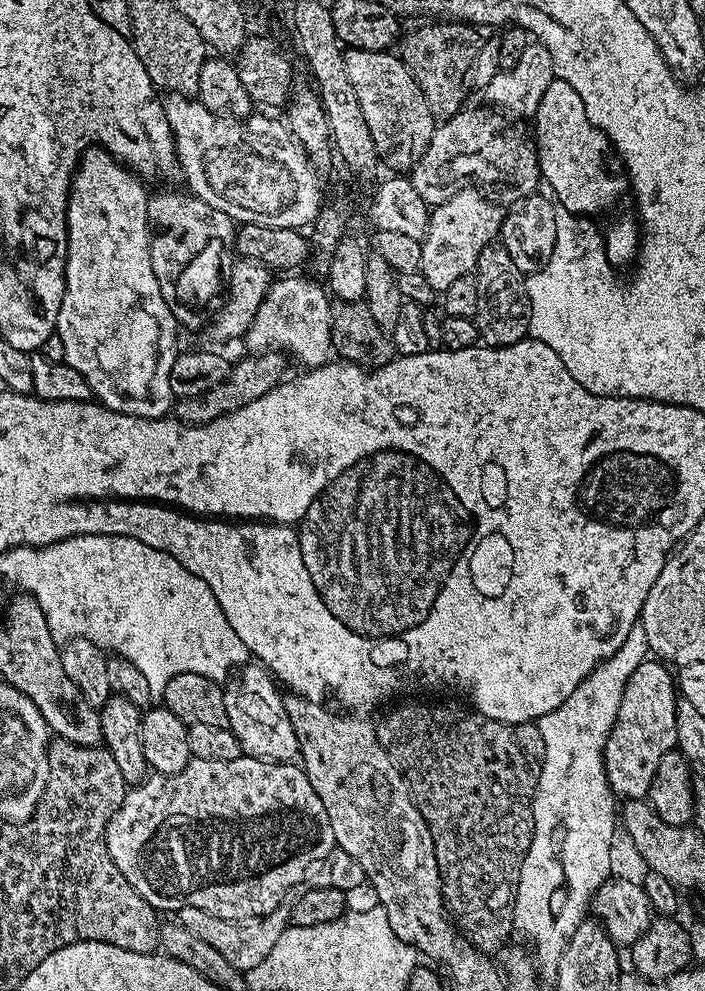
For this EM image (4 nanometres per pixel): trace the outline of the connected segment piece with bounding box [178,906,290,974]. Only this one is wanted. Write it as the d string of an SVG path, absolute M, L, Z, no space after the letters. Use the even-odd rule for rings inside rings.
M183 906L179 909L178 915L179 923L186 930L202 938L207 945L214 946L214 949L221 952L222 957L243 974L251 972L254 966L258 966L258 962L262 962L262 958L266 958L266 954L270 954L270 950L274 950L274 942L278 942L281 932L290 924L289 909L284 906L257 920L223 920L208 909L198 906Z

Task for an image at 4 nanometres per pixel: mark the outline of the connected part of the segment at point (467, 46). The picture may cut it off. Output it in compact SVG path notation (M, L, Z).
M428 22L425 28L416 28L398 47L398 55L410 70L414 82L424 95L437 121L448 120L465 107L464 91L470 85L472 69L479 56L482 36L471 23L465 22Z

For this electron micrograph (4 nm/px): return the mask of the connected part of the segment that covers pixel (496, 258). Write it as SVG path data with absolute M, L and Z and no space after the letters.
M500 242L488 244L480 251L475 271L478 310L474 319L479 339L489 348L510 346L525 339L529 335L526 284Z

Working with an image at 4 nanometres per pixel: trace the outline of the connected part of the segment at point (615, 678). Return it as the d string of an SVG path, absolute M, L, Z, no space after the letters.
M642 626L632 628L615 652L604 657L560 706L538 722L544 743L544 765L532 800L532 845L520 864L520 876L592 876L600 884L612 876L610 838L618 825L618 808L612 805L614 798L604 777L604 747L616 721L622 690L630 674L649 656L646 630Z

